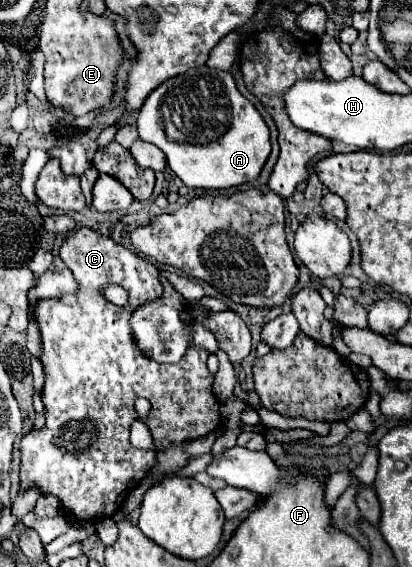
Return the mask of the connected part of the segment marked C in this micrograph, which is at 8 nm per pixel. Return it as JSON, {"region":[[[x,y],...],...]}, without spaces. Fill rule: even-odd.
{"region":[[[80,228],[68,236],[60,248],[60,258],[72,270],[78,290],[64,298],[48,298],[32,304],[32,318],[42,336],[42,364],[46,372],[46,382],[42,388],[44,402],[44,428],[32,428],[20,440],[20,492],[38,488],[40,494],[52,494],[60,498],[64,512],[74,516],[78,524],[98,522],[100,518],[110,518],[118,512],[132,488],[152,470],[156,464],[156,454],[166,450],[166,446],[180,446],[184,442],[196,440],[222,425],[219,401],[212,394],[212,374],[206,368],[208,352],[202,348],[192,348],[176,364],[158,364],[146,358],[134,344],[130,330],[130,314],[136,306],[154,300],[162,294],[162,284],[158,280],[158,268],[140,258],[136,252],[116,244],[112,238],[98,234],[92,228]],[[108,284],[122,286],[128,292],[128,304],[116,306],[108,302],[102,290]],[[146,398],[150,402],[150,412],[144,418],[148,424],[154,448],[138,450],[130,444],[130,424],[138,420],[134,410],[134,400]]]}

